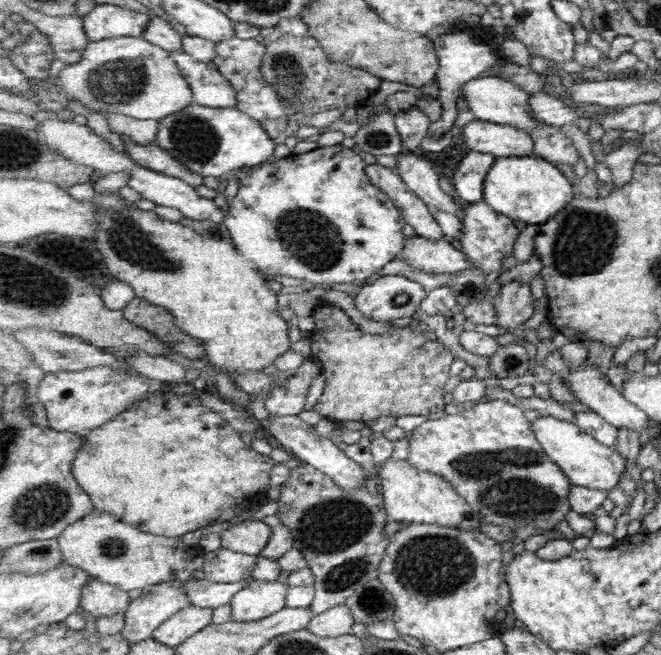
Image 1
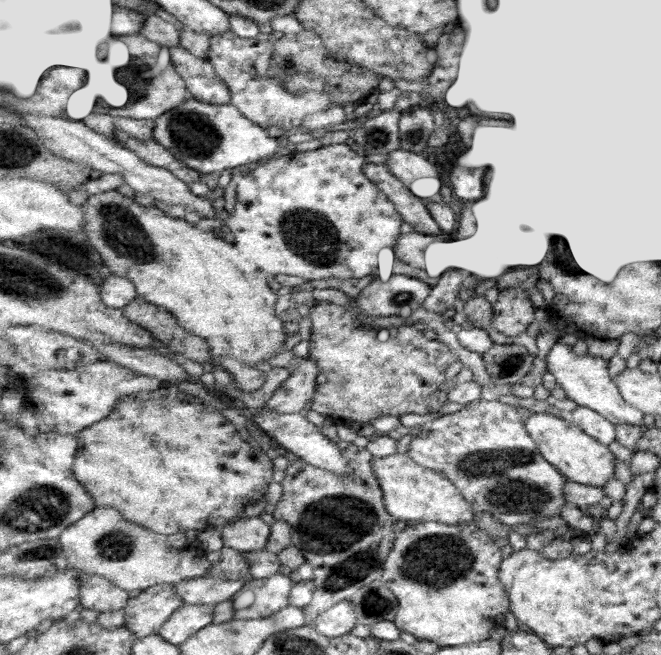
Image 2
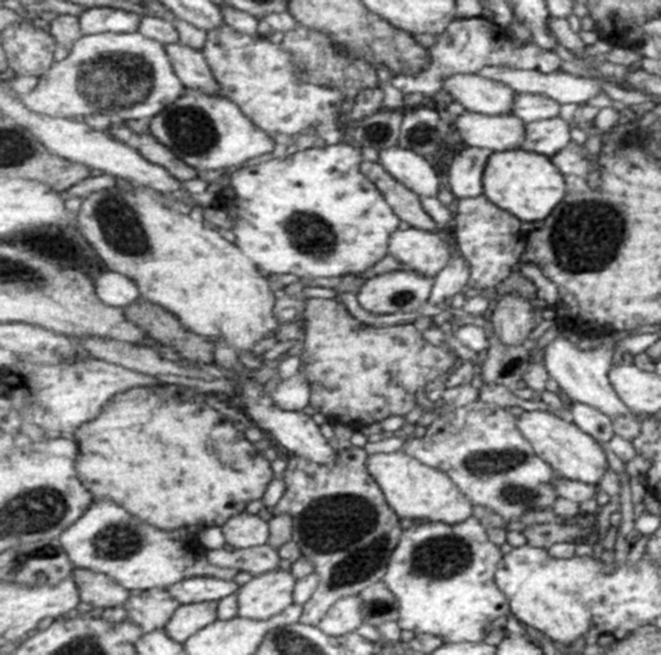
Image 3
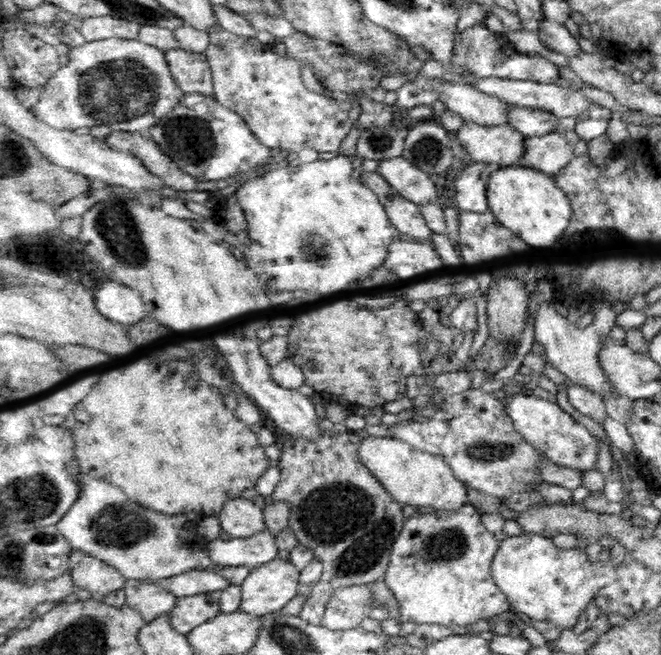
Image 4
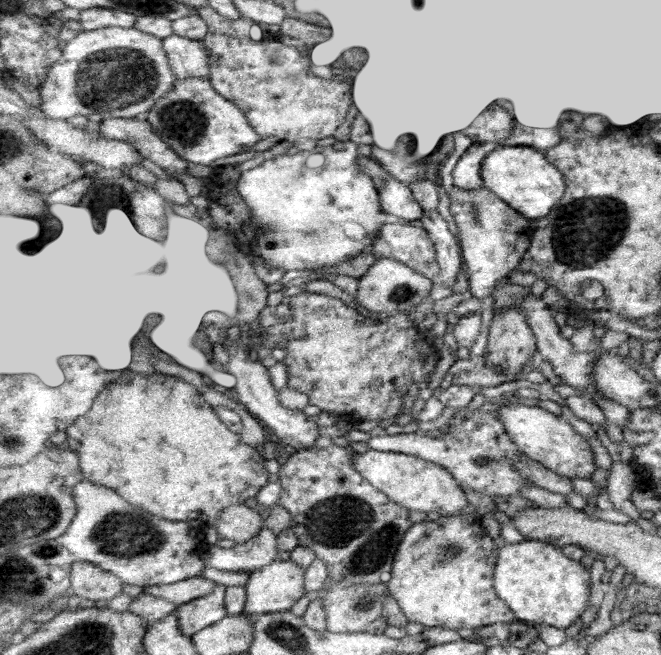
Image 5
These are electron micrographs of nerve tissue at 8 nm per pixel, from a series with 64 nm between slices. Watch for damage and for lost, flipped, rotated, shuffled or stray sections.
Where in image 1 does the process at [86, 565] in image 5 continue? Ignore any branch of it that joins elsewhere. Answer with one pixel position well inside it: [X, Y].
[101, 599]

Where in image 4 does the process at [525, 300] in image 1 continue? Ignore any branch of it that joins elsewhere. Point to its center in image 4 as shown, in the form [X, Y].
[508, 307]

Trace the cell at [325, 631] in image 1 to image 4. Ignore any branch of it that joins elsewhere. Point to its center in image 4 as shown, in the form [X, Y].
[350, 607]

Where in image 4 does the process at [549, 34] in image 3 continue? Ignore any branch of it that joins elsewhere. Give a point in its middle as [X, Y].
[530, 6]

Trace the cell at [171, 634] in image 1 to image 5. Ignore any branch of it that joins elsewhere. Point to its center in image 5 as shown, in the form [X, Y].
[207, 611]

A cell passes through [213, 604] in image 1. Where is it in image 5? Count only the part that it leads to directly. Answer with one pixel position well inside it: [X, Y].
[184, 592]

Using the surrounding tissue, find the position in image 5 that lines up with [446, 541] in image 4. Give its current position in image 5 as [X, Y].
[448, 549]

